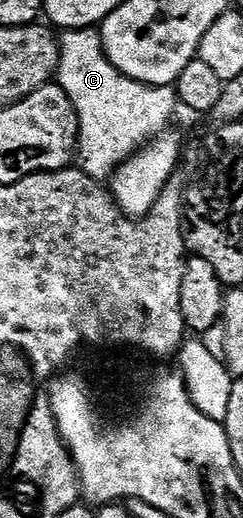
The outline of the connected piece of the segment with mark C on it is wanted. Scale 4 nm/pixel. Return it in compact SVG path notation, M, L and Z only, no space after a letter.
M95 28L69 29L61 32L58 40L60 65L55 80L62 91L66 91L70 103L74 103L78 115L78 165L86 175L104 183L128 158L171 126L168 124L178 110L176 91L170 85L147 85L122 75L122 71L110 63Z

